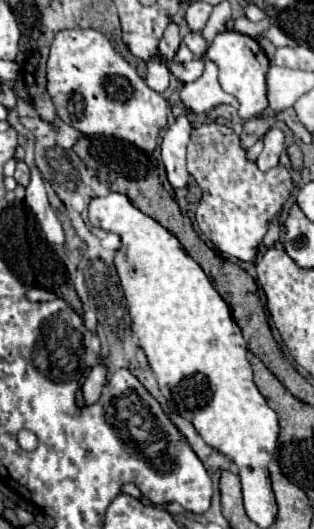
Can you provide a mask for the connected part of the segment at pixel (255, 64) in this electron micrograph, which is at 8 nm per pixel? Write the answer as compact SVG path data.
M223 31L223 33L215 35L215 39L211 41L211 45L207 47L207 51L203 55L203 61L213 61L217 65L219 85L223 87L225 93L231 93L239 99L239 103L241 103L239 115L243 119L259 117L269 109L267 89L265 89L265 75L269 69L269 59L253 37L237 33L237 31Z

